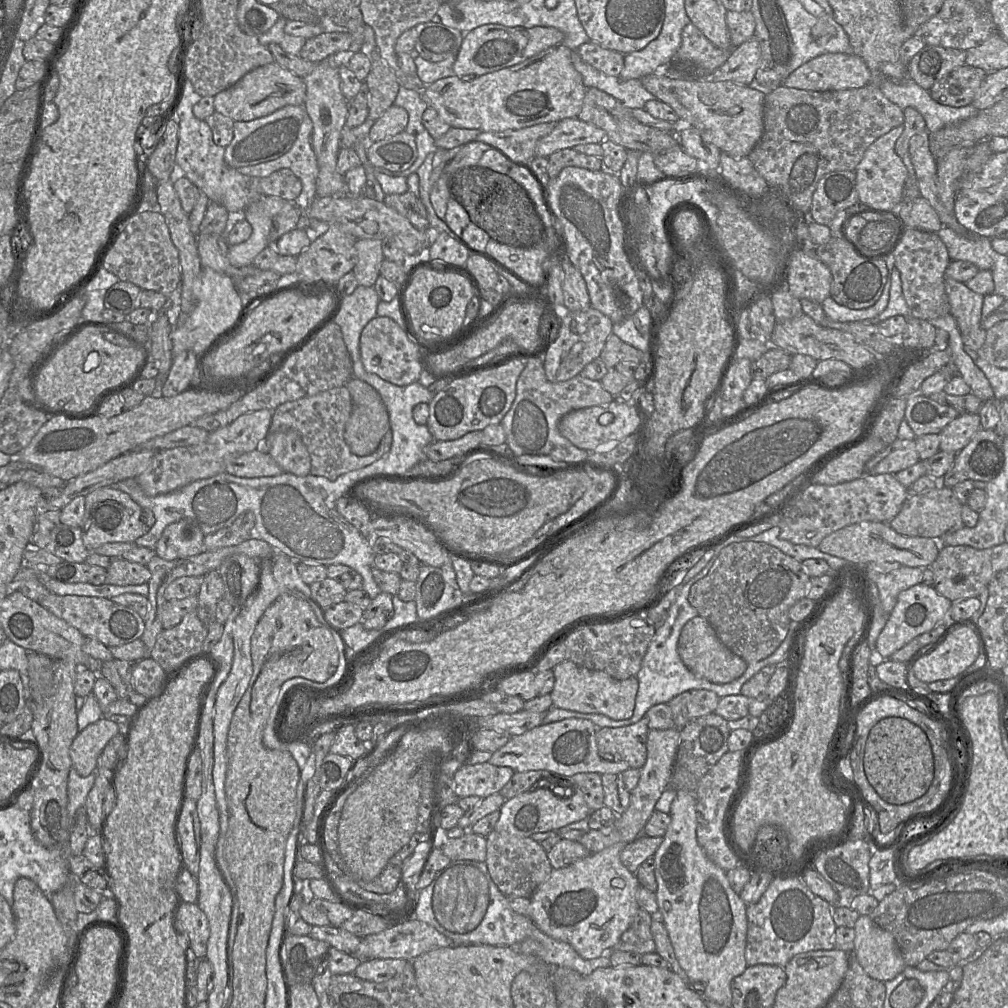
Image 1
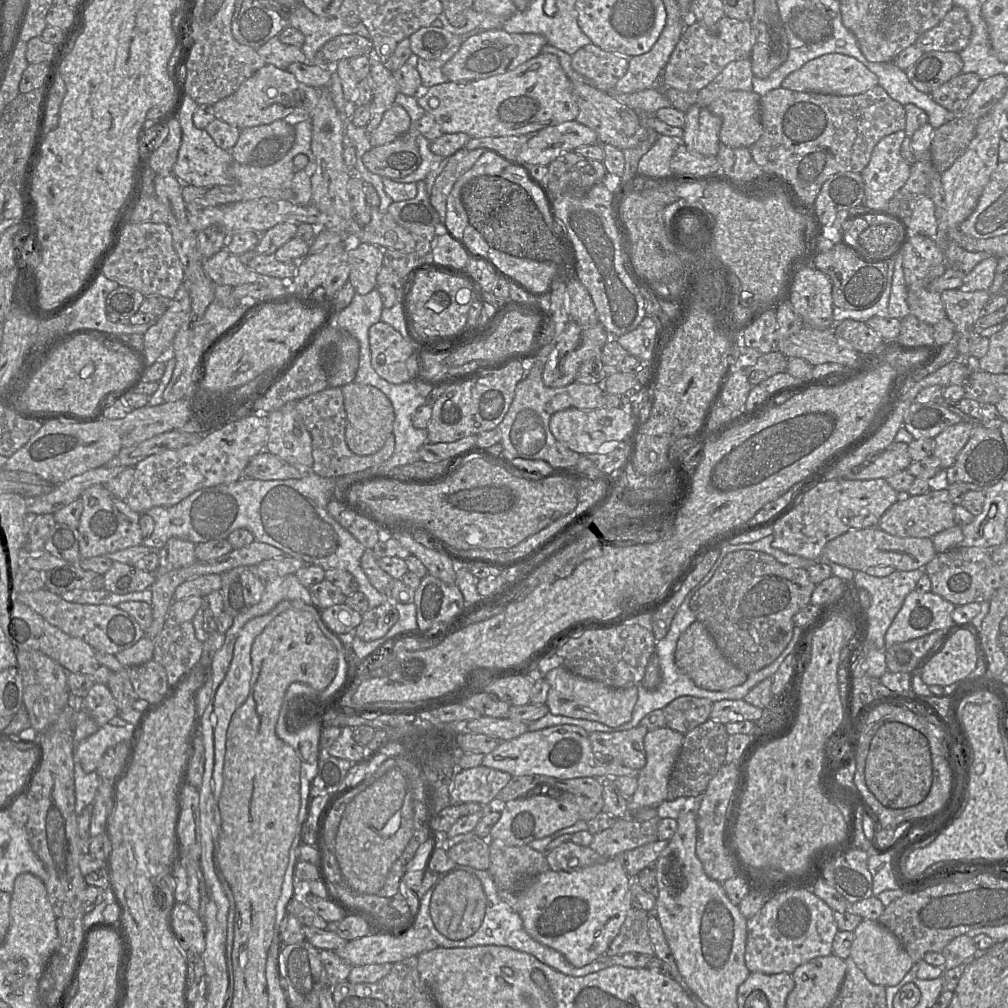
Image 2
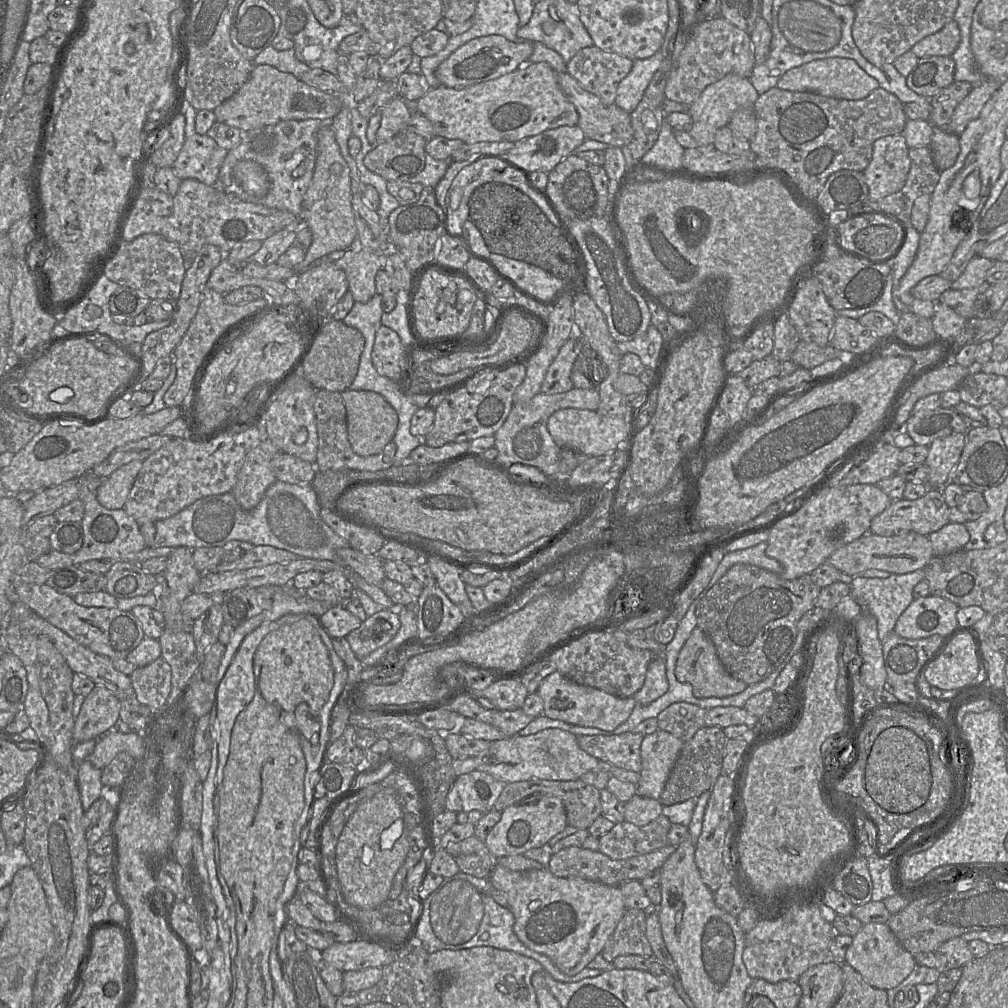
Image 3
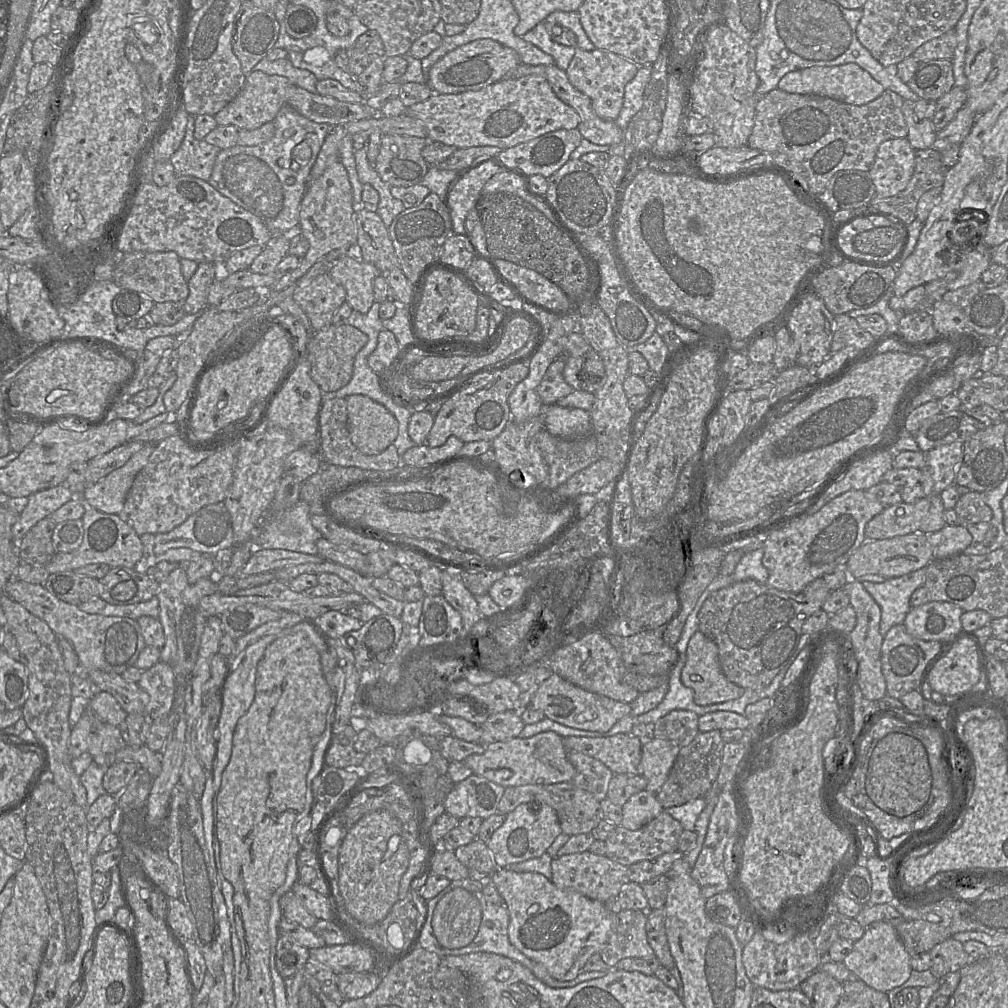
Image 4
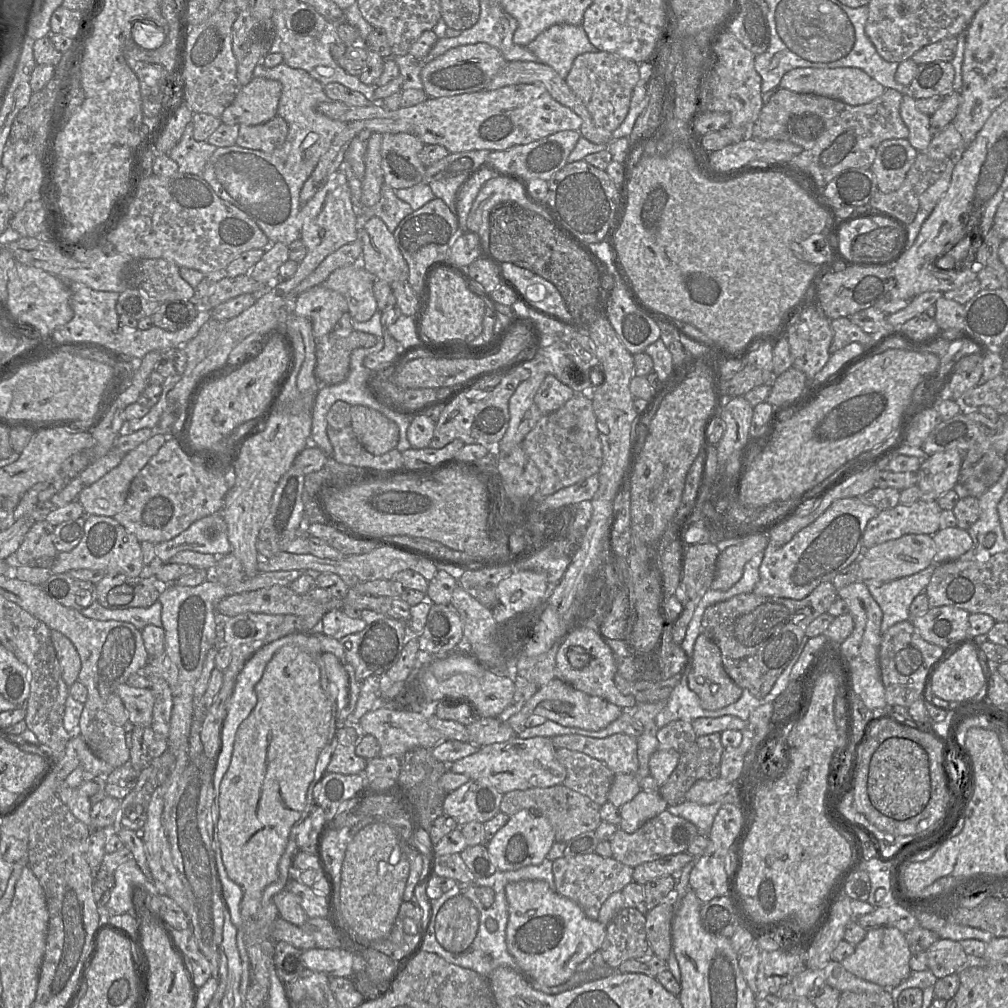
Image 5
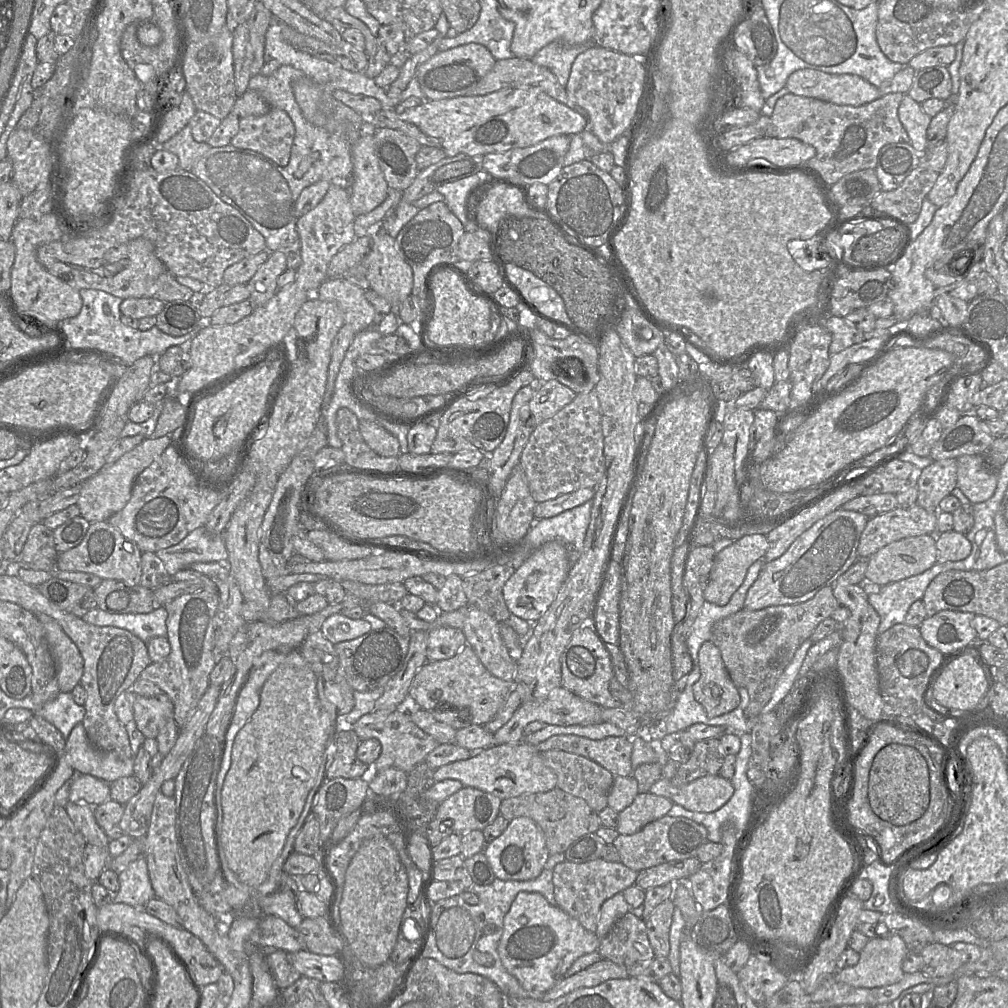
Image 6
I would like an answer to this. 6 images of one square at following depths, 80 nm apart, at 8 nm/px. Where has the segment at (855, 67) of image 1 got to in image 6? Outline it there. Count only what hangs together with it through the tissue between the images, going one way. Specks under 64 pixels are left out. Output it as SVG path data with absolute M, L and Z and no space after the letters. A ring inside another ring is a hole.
M799 69L787 79L789 93L837 105L861 106L881 97L879 89L854 74L830 74Z

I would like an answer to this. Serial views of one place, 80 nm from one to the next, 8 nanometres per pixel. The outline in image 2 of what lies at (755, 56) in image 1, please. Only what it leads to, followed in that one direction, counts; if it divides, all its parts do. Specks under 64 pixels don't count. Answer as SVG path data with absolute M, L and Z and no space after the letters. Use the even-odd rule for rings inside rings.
M751 59L730 62L723 71L706 87L710 90L724 88L727 90L753 91Z

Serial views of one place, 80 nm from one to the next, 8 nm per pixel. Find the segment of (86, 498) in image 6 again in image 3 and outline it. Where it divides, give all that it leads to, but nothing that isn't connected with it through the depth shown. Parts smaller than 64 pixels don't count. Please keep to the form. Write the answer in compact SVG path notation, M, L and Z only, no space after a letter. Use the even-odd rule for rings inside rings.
M134 460L102 479L97 490L98 502L107 509L123 509L142 465L143 461Z

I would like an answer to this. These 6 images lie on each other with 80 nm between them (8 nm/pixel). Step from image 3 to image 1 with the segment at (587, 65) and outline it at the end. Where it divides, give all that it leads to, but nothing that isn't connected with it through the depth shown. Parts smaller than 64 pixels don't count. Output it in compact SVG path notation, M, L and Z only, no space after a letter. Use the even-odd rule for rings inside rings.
M592 41L580 45L577 54L584 62L610 76L619 76L624 67L624 54Z

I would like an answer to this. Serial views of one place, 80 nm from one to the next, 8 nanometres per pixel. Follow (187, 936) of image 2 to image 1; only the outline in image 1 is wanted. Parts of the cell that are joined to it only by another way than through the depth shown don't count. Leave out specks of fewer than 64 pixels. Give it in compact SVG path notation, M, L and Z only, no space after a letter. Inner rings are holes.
M182 903L177 913L177 923L188 936L192 956L206 959L210 927L206 914L197 903Z

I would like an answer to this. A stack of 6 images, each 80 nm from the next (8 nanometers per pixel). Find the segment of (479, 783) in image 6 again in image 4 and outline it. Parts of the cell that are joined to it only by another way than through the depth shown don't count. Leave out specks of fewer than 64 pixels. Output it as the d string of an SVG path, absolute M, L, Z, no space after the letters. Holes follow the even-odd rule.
M553 731L541 732L530 738L515 737L488 744L482 754L470 755L463 760L463 763L473 771L473 774L482 776L504 788L570 782L575 775L575 768L567 758L563 737Z

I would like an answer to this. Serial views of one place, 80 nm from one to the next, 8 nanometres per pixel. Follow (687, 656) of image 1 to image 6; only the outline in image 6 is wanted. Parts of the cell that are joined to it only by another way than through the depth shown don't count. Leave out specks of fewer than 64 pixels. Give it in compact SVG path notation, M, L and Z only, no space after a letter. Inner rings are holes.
M706 641L699 650L698 659L701 676L693 686L696 701L710 718L735 710L740 695L725 667L720 649L712 641Z

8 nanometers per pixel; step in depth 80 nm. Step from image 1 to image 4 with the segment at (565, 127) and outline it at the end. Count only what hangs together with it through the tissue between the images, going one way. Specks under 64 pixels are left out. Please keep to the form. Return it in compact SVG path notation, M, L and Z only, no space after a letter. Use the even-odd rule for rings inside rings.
M578 128L558 129L503 149L492 159L509 170L548 178L570 159L570 154L581 139Z

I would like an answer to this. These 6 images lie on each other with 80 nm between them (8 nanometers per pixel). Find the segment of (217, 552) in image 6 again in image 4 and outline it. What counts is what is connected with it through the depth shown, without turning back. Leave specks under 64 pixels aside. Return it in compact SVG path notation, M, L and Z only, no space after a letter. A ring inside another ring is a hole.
M224 502L204 506L189 516L181 525L167 533L155 534L154 552L163 554L172 548L190 548L202 554L216 554L235 545L232 519Z

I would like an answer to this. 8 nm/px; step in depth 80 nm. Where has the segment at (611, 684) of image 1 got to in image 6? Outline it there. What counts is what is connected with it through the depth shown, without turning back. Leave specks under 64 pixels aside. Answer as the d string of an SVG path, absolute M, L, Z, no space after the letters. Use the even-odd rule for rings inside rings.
M561 685L553 689L543 701L523 702L513 713L508 722L494 734L495 745L517 743L522 741L524 728L533 721L541 721L546 725L588 726L602 722L601 712L602 708L600 706L573 694Z

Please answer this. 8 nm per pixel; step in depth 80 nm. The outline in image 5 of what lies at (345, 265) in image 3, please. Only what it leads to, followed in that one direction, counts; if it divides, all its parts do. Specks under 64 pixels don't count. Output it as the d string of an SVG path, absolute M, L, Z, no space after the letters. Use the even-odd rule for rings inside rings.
M349 265L333 271L321 285L342 294L351 317L358 322L365 322L377 310L373 294L376 279L361 265Z

